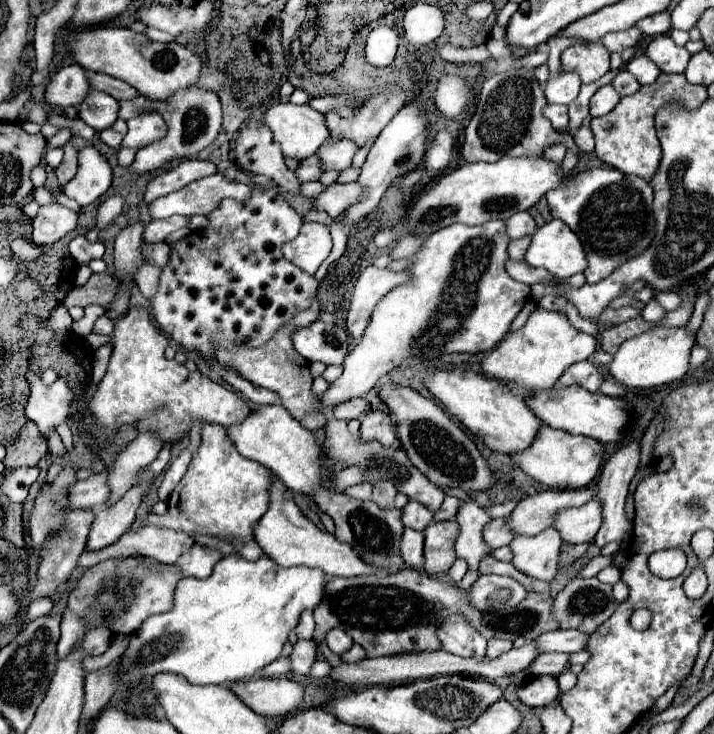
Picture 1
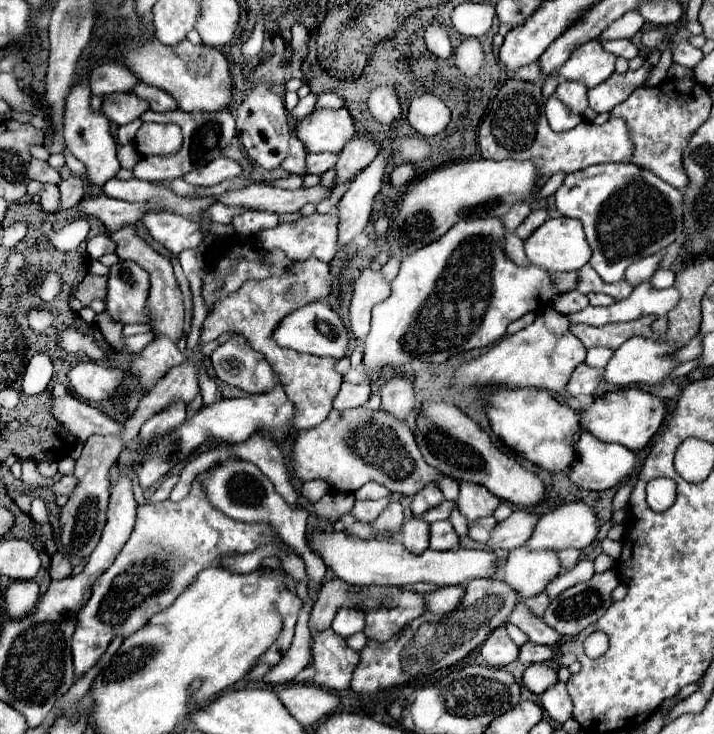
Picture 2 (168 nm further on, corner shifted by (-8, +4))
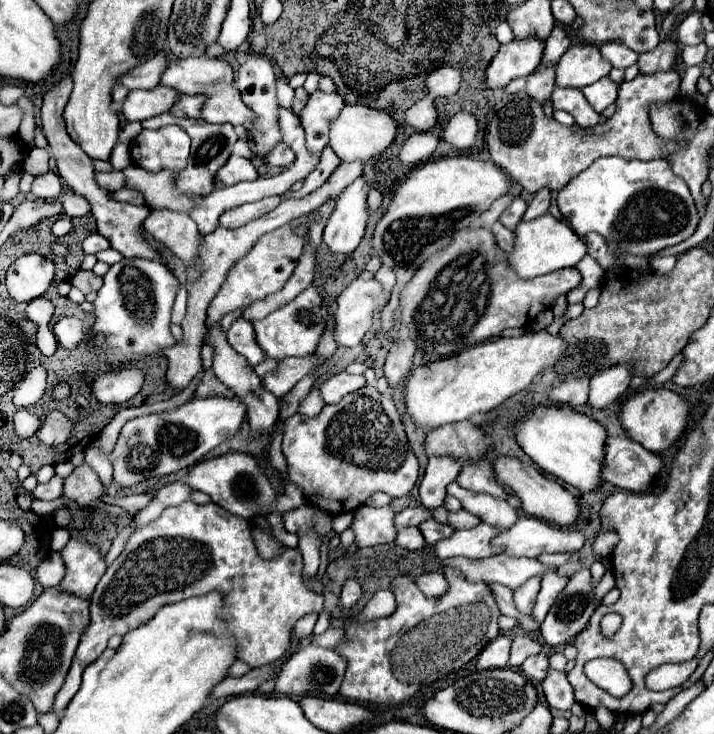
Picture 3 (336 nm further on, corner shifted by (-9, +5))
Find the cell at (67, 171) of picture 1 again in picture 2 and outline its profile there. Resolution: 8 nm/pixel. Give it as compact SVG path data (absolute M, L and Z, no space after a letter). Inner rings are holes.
M70 175L68 179L62 179L58 183L60 187L60 205L58 211L74 207L84 197L84 181L78 175Z

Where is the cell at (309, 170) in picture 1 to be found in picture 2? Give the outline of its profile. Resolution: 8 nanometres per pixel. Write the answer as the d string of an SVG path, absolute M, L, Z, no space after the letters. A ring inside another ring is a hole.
M298 137L290 139L290 153L288 157L282 161L282 169L286 169L288 173L296 173L296 175L304 175L304 165L306 165L306 151L304 145Z

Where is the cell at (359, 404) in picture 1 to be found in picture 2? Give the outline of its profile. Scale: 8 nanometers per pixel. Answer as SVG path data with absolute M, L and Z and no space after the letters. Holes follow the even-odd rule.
M344 381L336 399L334 399L334 407L336 409L350 409L356 405L364 405L368 401L368 397L370 397L370 385L368 383L354 385L354 383Z

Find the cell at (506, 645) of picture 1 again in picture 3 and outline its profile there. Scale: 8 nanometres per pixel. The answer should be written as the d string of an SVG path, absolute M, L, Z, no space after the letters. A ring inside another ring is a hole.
M501 634L485 646L485 650L477 658L477 666L479 668L503 668L509 664L509 652L511 652L511 638Z

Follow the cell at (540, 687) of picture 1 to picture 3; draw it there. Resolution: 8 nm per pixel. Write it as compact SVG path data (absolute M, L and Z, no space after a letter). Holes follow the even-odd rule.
M537 654L537 656L529 656L523 664L521 664L523 674L531 680L531 682L543 682L547 672L549 672L549 660L545 654Z

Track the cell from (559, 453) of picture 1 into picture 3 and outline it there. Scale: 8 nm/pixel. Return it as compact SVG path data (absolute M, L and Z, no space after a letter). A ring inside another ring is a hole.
M609 436L603 452L601 480L623 490L645 492L661 466L661 458L645 450L641 444L629 438Z

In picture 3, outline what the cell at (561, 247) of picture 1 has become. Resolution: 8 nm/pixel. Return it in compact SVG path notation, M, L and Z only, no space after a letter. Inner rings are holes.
M543 214L541 218L535 218L531 222L521 220L515 228L515 236L515 248L509 254L509 264L521 278L535 278L553 270L573 268L587 254L587 244L583 242L583 238L575 234L571 226L553 218L551 214Z

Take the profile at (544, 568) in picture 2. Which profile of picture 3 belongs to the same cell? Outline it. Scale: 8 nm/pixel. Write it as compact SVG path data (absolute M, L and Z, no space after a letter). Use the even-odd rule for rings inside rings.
M533 576L533 580L527 580L525 584L521 584L521 588L515 590L515 604L521 614L531 614L533 604L535 604L535 596L539 592L541 578L543 576Z

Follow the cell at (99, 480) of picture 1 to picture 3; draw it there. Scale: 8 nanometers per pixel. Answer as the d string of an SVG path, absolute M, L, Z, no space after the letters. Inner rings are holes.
M53 476L47 484L39 484L33 490L33 496L39 500L57 500L59 496L63 496L63 478Z

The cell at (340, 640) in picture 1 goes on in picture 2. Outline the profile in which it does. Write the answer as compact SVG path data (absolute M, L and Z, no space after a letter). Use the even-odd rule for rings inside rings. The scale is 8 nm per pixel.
M342 607L340 613L336 613L334 621L332 621L332 629L336 633L340 633L342 637L350 637L358 631L364 629L364 611L354 609L354 607Z

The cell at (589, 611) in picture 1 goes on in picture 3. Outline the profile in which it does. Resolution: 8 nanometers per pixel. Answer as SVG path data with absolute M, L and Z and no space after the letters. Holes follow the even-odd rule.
M589 568L575 572L557 596L555 604L547 612L547 618L541 624L541 636L549 646L559 646L571 642L589 622L591 614L597 608Z

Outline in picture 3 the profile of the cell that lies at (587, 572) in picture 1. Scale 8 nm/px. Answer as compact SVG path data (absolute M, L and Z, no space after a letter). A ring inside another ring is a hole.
M555 570L549 572L549 576L543 576L545 580L541 582L541 590L537 594L537 602L535 602L535 608L533 608L533 616L537 622L543 622L545 620L545 614L549 612L549 608L553 606L555 598L559 596L559 592L563 590L563 586L569 582L567 576L561 576L557 574Z

